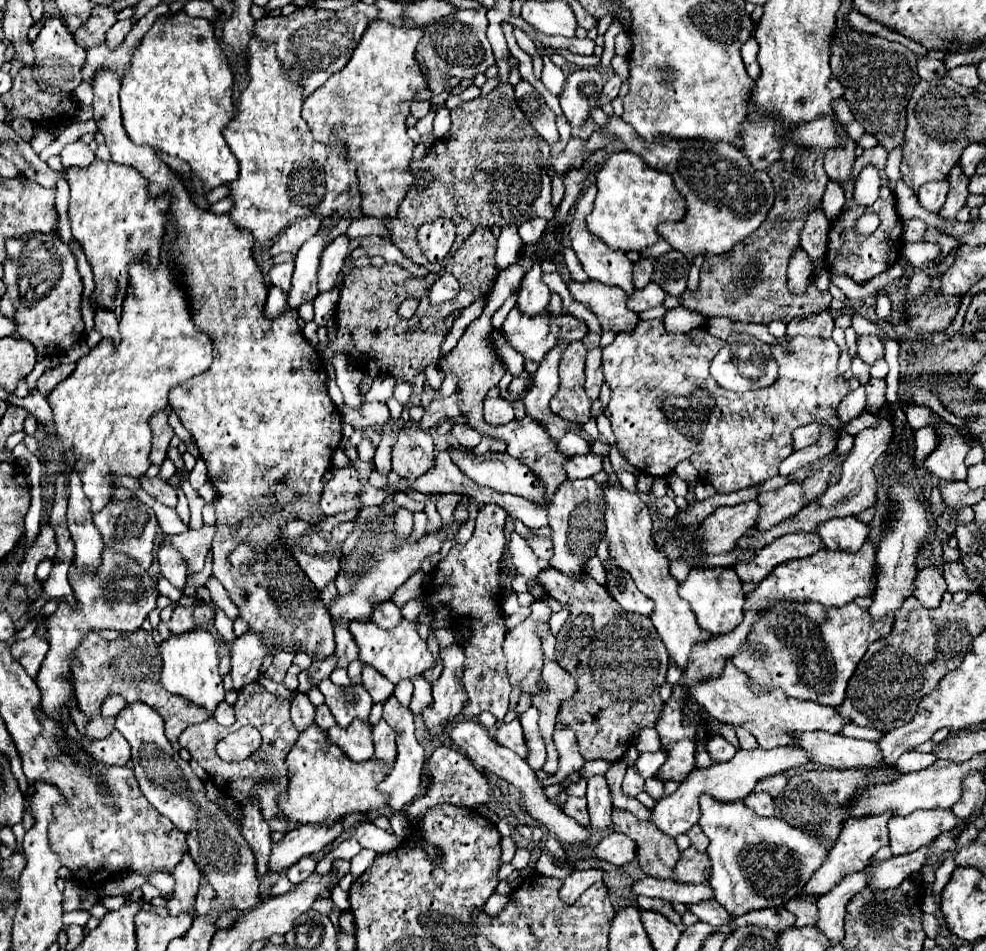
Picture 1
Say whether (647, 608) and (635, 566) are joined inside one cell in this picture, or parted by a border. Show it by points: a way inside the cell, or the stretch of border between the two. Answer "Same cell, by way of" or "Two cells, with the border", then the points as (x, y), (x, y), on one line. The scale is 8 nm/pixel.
Two cells, with the border (610, 558), (612, 558), (617, 569), (624, 570), (625, 573), (632, 576), (632, 580), (640, 592), (643, 592), (654, 601), (655, 613), (650, 617)

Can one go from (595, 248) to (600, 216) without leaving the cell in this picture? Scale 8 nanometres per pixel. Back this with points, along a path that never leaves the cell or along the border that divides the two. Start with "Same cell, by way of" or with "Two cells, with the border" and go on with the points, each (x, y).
Two cells, with the border (593, 179), (597, 186), (597, 196), (593, 210), (586, 218), (588, 230), (598, 236), (598, 238), (601, 238), (614, 250), (621, 250), (626, 253)

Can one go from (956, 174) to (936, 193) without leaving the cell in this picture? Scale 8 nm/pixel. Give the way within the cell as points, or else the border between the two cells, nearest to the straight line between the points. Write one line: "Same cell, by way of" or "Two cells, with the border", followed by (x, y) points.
Two cells, with the border (939, 213), (939, 211), (942, 209), (942, 206), (945, 204), (950, 189), (950, 181), (948, 179)

